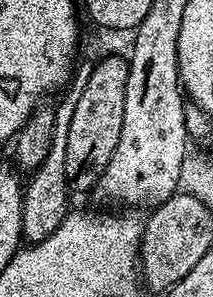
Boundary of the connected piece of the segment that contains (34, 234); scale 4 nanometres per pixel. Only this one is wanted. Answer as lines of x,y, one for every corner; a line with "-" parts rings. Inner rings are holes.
89,63
81,64
73,69
61,93
62,101
57,101
54,109
52,146
48,146
48,154
44,162
40,162
35,172
29,173
22,189
22,238
26,244
44,242
44,238
48,238
48,234
52,234
52,230
56,230
56,226
60,226
60,222
64,222
64,218
72,210
70,204
72,189
68,182
68,174
64,174
64,161
68,155
68,125
72,122
76,102
80,102
80,94
84,94
84,86
88,83
88,74
91,70

